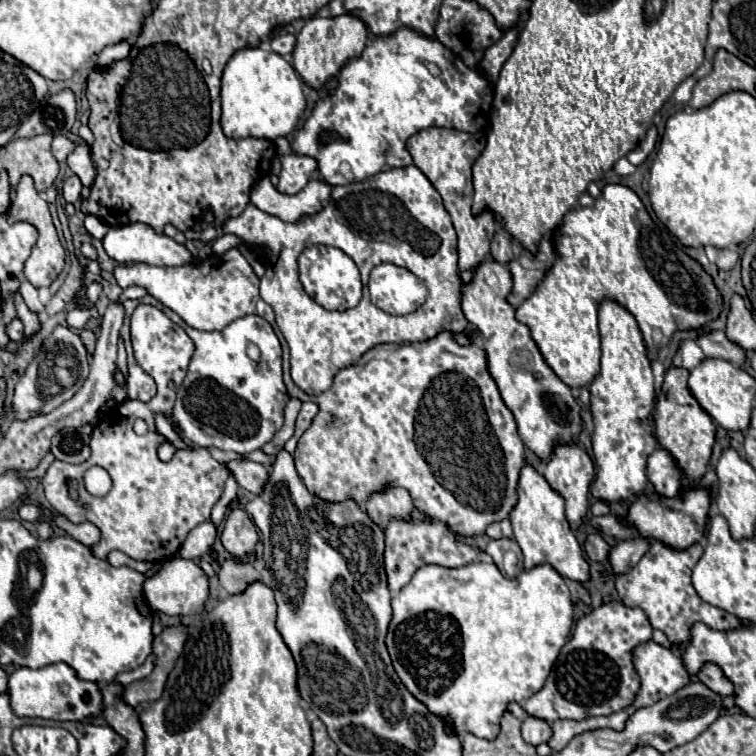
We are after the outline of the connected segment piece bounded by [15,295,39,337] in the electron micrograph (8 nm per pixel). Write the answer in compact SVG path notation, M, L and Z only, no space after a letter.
M17 295L17 299L15 299L15 307L17 307L17 317L25 325L25 337L33 335L39 329L39 317L27 309L27 305L25 305L25 301L23 301L21 295Z

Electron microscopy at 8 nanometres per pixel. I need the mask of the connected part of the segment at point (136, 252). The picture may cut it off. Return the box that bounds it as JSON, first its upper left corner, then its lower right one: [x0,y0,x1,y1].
[103,223,195,267]

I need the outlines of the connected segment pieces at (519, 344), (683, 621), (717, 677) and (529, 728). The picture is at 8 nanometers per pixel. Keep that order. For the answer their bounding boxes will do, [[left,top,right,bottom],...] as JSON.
[[461,259,583,463],[615,541,743,645],[697,663,733,697],[521,717,553,745]]

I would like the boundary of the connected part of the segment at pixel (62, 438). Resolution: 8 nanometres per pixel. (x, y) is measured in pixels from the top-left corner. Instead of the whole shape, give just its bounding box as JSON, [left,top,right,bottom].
[51,425,91,463]

